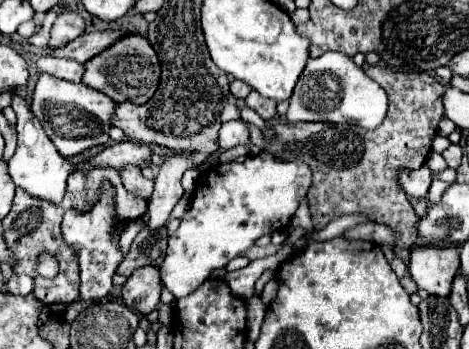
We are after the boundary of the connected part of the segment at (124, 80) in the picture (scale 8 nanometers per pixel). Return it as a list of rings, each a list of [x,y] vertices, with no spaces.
[[[128,34],[84,64],[82,82],[102,94],[126,94],[132,104],[144,104],[160,82],[160,64],[150,42],[140,34]]]

